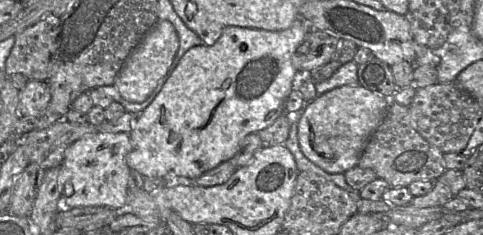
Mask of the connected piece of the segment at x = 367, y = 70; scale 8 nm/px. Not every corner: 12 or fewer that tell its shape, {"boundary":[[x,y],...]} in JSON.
{"boundary":[[358,65],[359,85],[384,97],[398,90],[391,66]]}

